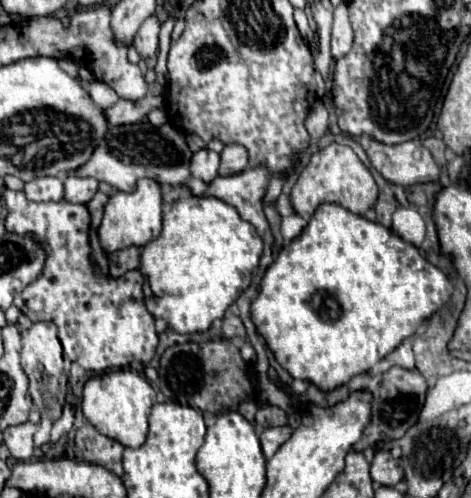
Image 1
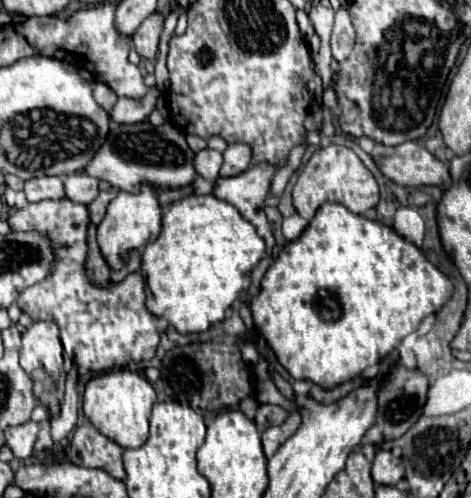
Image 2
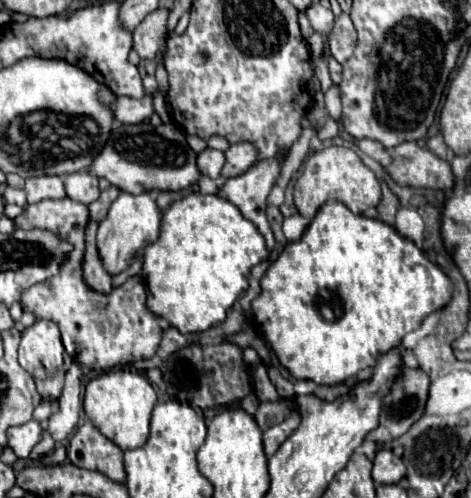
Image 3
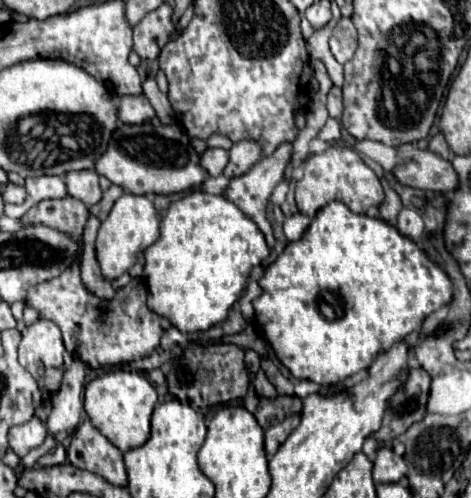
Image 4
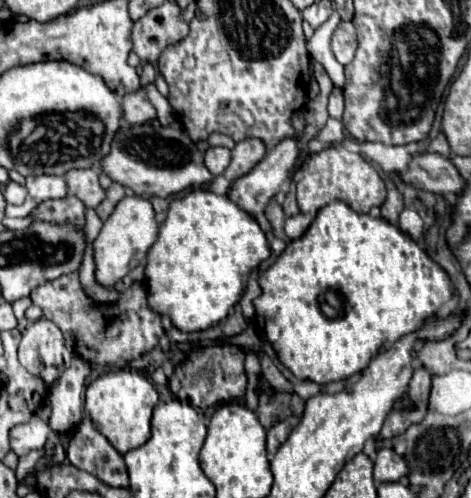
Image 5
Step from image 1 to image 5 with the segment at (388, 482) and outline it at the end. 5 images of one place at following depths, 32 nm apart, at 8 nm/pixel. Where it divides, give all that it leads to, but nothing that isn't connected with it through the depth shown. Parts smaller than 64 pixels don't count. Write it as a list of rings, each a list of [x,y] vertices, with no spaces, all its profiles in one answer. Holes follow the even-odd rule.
[[[392,448],[378,450],[378,458],[374,462],[376,482],[398,482],[406,474],[408,474],[408,466],[402,456],[398,456]]]

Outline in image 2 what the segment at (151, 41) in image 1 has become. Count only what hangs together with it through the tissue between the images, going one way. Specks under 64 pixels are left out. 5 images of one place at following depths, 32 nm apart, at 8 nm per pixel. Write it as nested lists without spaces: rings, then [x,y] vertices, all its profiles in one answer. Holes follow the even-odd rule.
[[[152,14],[148,16],[140,28],[136,30],[136,34],[132,36],[132,42],[134,42],[134,48],[136,52],[146,58],[146,60],[154,60],[156,54],[158,54],[158,38],[160,38],[160,30],[162,30],[162,16],[160,14]]]

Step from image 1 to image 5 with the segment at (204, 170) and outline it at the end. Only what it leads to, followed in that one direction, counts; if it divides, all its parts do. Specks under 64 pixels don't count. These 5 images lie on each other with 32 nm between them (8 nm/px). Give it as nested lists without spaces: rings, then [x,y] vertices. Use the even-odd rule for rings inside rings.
[[[208,148],[204,152],[204,166],[214,176],[220,176],[228,164],[230,164],[230,150],[228,148]]]

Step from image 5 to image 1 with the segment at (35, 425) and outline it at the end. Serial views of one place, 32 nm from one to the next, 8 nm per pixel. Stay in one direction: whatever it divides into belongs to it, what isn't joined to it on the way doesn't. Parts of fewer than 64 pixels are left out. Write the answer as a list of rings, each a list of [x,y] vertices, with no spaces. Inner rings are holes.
[[[26,422],[20,426],[8,426],[4,430],[4,444],[8,446],[10,454],[16,460],[32,458],[32,452],[34,452],[32,436],[34,436],[34,432],[36,432],[36,424],[32,424],[32,422]]]

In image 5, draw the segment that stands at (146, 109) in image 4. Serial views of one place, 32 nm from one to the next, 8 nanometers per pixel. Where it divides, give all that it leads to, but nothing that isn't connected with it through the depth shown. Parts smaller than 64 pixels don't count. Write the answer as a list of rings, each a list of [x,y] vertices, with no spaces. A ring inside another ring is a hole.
[[[142,88],[122,98],[122,118],[130,124],[144,124],[156,118],[156,110]]]

